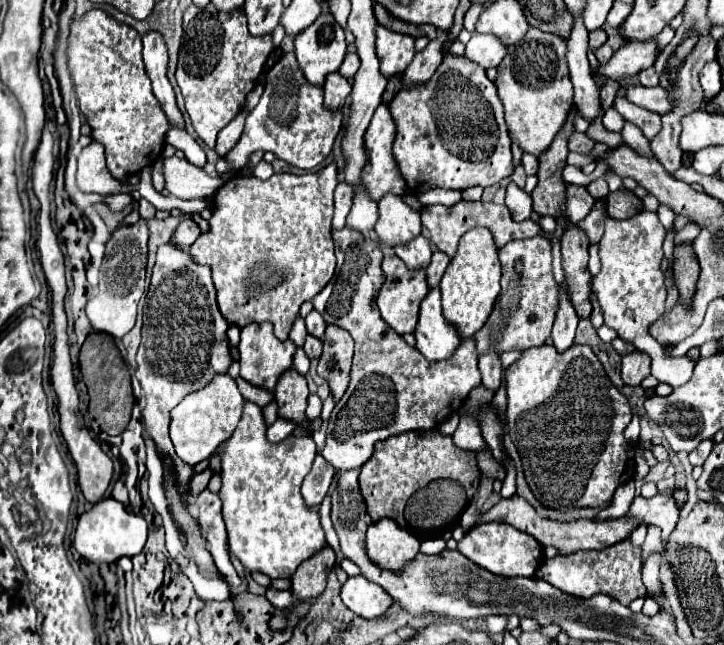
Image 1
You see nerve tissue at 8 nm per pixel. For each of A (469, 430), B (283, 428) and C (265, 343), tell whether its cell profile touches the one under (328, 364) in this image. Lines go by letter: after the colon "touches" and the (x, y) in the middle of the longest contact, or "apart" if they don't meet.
A: apart
B: apart
C: apart

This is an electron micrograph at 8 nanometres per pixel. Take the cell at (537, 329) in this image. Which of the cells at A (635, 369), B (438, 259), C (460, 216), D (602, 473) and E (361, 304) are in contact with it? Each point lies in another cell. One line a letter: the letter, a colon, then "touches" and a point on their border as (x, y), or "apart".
A: apart
B: apart
C: touches (519, 239)
D: touches (535, 346)
E: touches (475, 345)

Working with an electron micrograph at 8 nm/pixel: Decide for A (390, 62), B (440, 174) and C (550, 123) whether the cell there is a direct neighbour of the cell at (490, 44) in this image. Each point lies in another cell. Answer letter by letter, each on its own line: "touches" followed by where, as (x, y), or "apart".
A: apart
B: touches (474, 62)
C: touches (504, 57)

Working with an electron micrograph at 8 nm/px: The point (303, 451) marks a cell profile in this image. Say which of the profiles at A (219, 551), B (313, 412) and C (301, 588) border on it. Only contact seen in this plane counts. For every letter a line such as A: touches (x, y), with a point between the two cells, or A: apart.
A: touches (224, 522)
B: apart
C: touches (307, 560)

